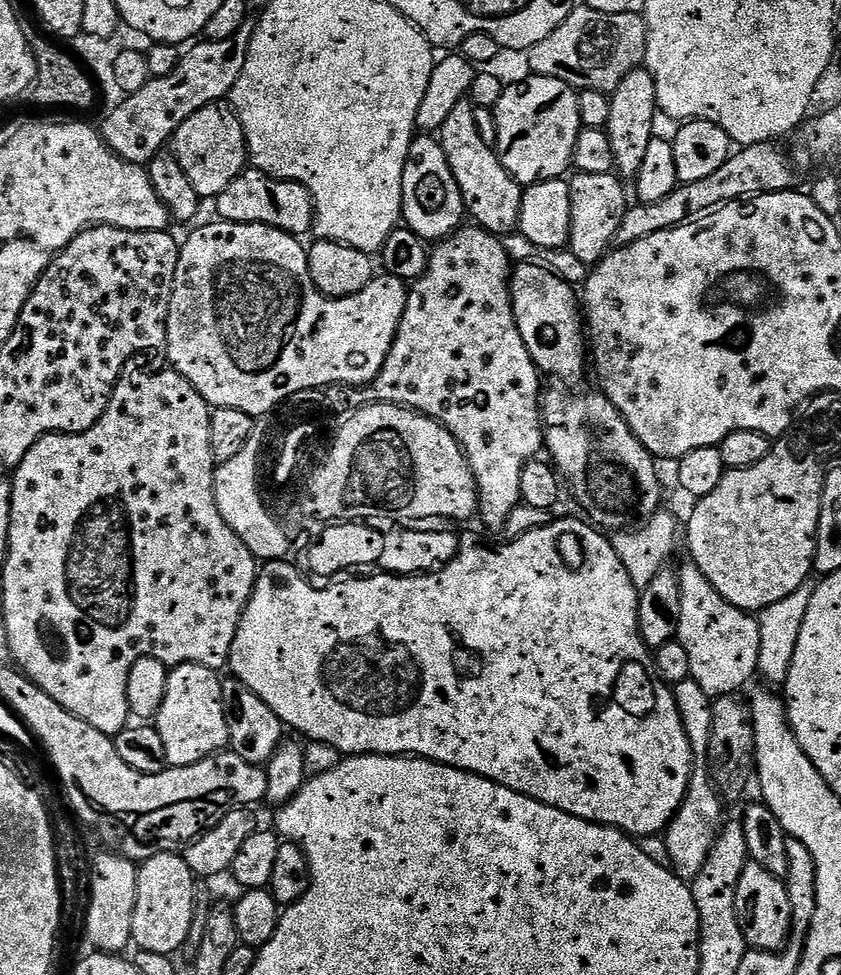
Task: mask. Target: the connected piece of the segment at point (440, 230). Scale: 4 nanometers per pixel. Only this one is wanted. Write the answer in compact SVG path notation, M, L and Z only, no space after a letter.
M417 135L408 151L406 170L402 174L402 220L425 242L442 241L465 223L462 190L458 190L458 182L446 162L446 150L442 150L435 135Z

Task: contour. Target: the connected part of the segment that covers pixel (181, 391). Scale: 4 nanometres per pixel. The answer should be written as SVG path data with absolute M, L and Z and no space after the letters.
M135 366L124 368L112 391L108 409L102 414L102 418L98 418L98 422L94 426L90 426L90 430L70 433L54 432L42 437L38 442L34 442L34 446L30 446L26 458L22 458L22 462L14 469L14 475L11 477L12 513L10 514L10 550L8 551L8 560L2 566L2 572L4 572L4 612L2 612L2 619L6 622L6 634L10 638L12 660L15 667L23 672L29 680L33 680L39 688L46 690L46 694L50 694L50 698L54 698L54 702L58 702L58 706L62 706L70 714L82 718L90 726L102 730L102 734L113 738L123 728L129 727L130 724L128 699L126 698L126 682L136 660L142 659L143 656L149 656L150 658L158 658L158 662L169 666L201 664L207 668L217 670L223 669L227 665L230 646L234 646L234 634L238 634L240 619L246 610L248 600L252 596L258 575L256 556L246 546L246 542L242 542L242 538L238 538L238 534L234 534L234 530L230 530L230 526L226 526L226 522L218 510L218 502L216 501L216 469L218 465L214 454L210 450L210 418L212 417L210 406L204 401L202 394L198 394L198 390L194 390L194 386L190 386L190 382L186 382L186 378L182 378L182 374L178 374L175 370L167 371L148 373L146 369L135 368Z

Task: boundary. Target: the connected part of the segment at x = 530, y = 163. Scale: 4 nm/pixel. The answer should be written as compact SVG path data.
M525 75L521 84L509 83L505 87L502 98L498 98L498 106L494 110L496 116L496 140L494 147L502 166L522 186L537 184L543 180L559 180L565 175L567 168L573 167L574 146L578 142L581 130L580 115L578 114L578 92L566 82L558 78Z

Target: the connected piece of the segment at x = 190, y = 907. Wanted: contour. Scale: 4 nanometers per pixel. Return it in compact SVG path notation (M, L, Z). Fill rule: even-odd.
M157 852L149 857L144 865L142 863L139 865L136 873L136 905L132 938L135 947L141 952L172 956L183 949L186 934L190 934L190 922L194 918L195 884L198 877L192 873L190 866L186 866L183 855L175 852Z

